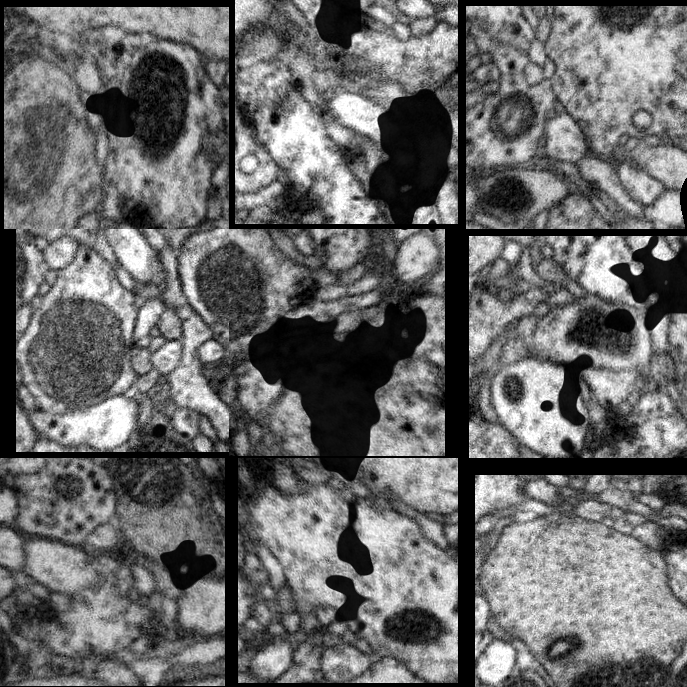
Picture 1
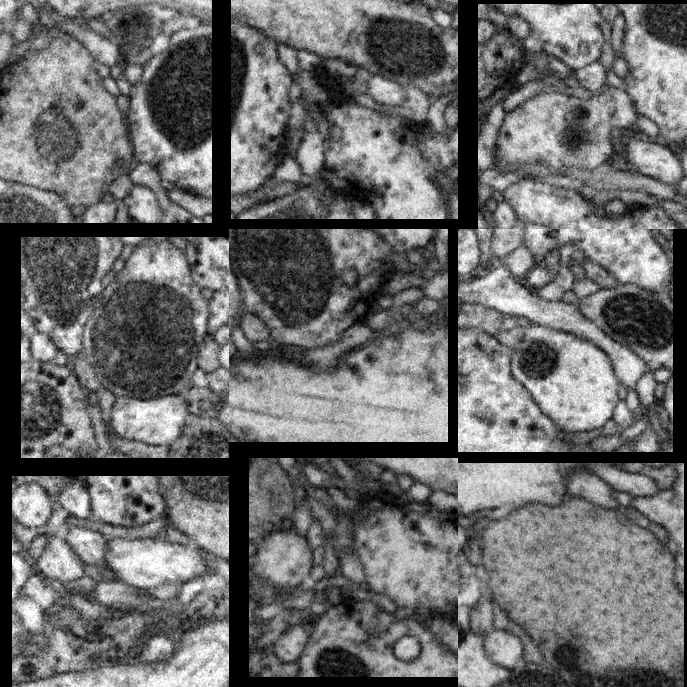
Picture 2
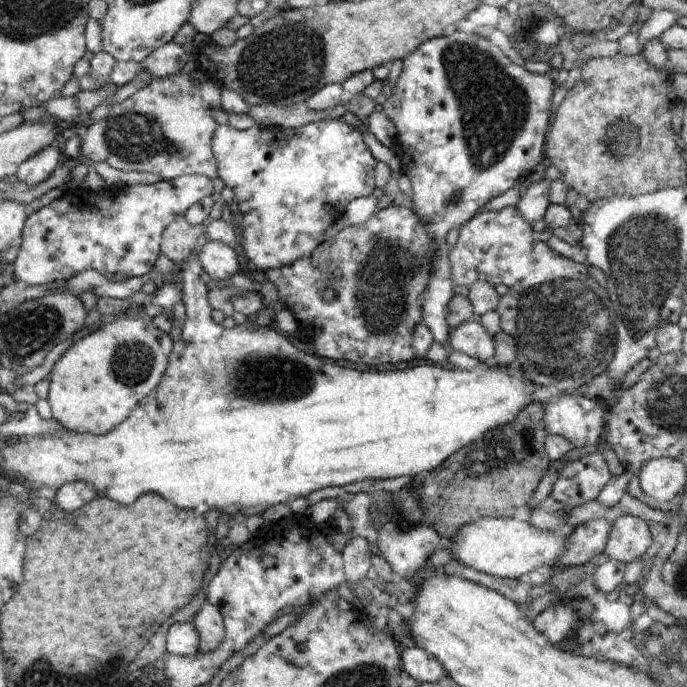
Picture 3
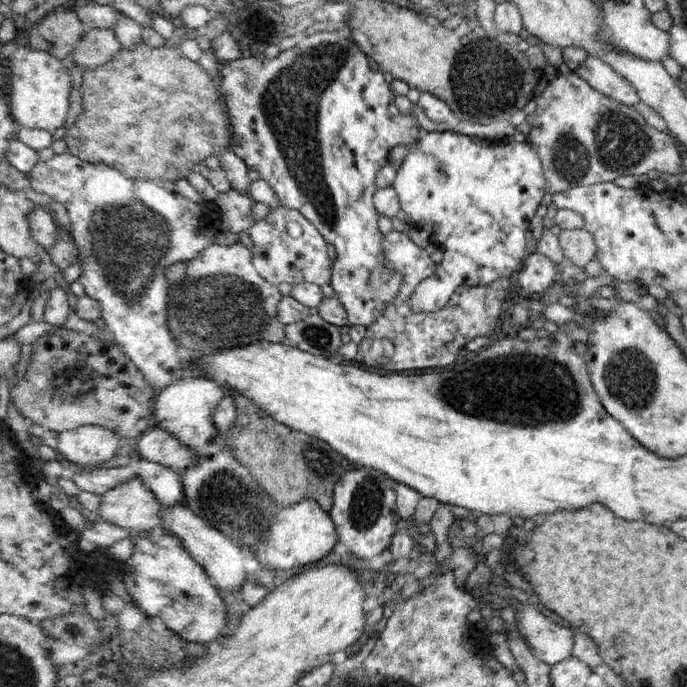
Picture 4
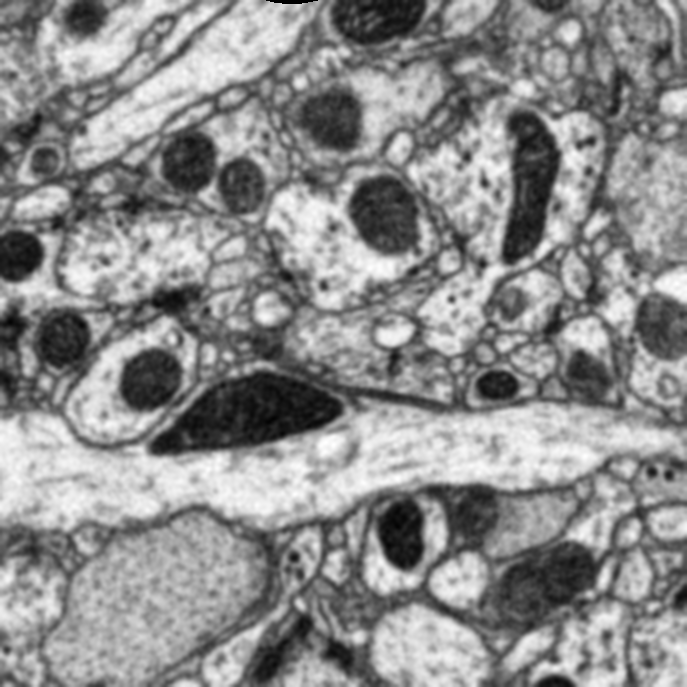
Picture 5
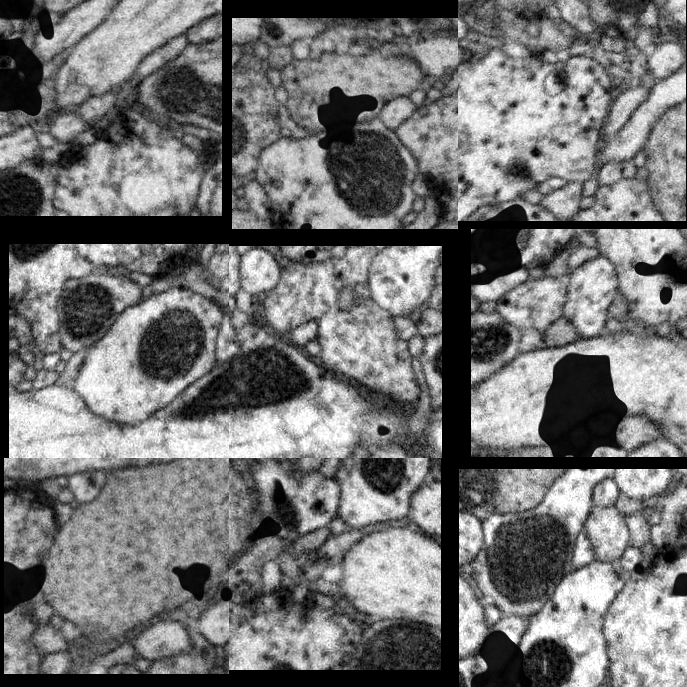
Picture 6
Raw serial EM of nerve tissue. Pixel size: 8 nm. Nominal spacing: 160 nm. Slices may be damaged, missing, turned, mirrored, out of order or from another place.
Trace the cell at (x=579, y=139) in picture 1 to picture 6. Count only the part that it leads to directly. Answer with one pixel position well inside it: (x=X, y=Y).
(x=6, y=153)

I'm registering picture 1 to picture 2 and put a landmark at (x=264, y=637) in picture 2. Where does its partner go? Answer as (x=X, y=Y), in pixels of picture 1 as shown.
(x=217, y=671)

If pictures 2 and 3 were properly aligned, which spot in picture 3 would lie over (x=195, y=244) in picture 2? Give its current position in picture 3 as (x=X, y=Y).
(x=511, y=236)

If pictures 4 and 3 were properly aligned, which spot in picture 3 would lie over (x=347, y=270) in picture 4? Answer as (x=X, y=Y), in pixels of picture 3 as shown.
(x=434, y=258)

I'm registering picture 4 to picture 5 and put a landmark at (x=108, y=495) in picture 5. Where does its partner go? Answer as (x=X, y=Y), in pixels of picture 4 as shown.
(x=666, y=495)

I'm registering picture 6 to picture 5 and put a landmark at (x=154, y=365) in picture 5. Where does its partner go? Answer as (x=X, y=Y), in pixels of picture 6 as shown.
(x=169, y=331)

